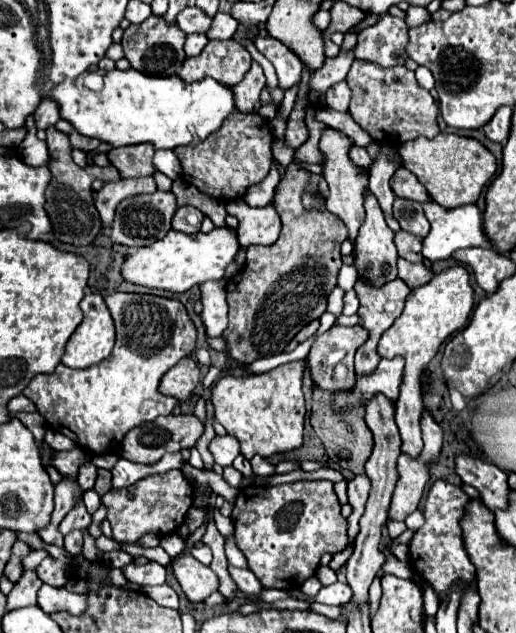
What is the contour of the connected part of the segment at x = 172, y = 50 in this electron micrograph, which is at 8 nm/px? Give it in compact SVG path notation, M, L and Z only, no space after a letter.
M149 16L141 24L131 24L125 30L123 40L121 40L121 46L125 50L125 58L129 60L131 68L135 68L143 74L151 74L151 76L177 74L179 68L183 66L183 60L185 60L183 44L185 44L185 34L177 28L177 24L169 26L163 18L157 18L157 16Z

